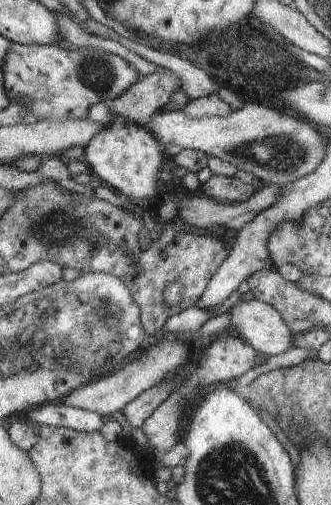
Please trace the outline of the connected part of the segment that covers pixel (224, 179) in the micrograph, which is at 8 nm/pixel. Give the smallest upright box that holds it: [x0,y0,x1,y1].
[200,174,260,203]

